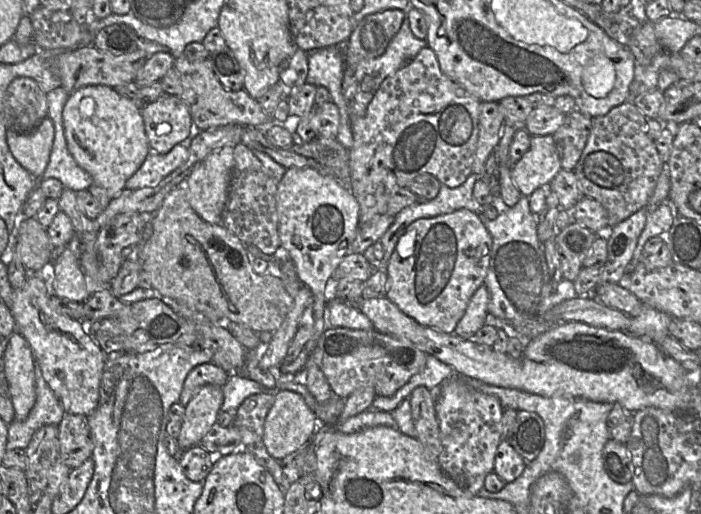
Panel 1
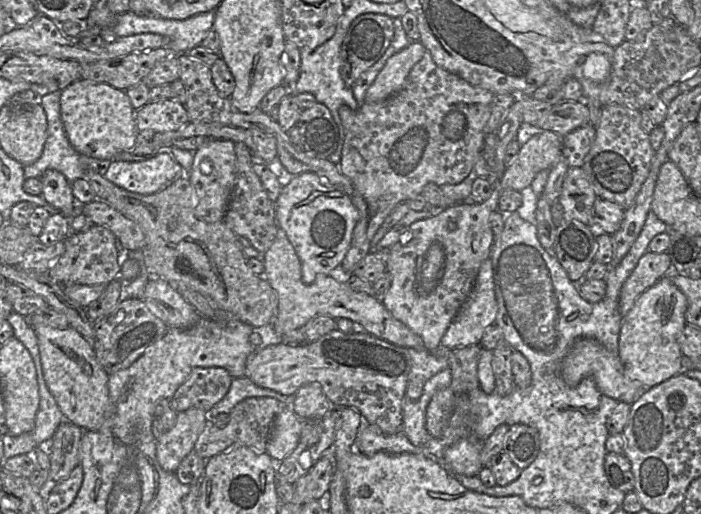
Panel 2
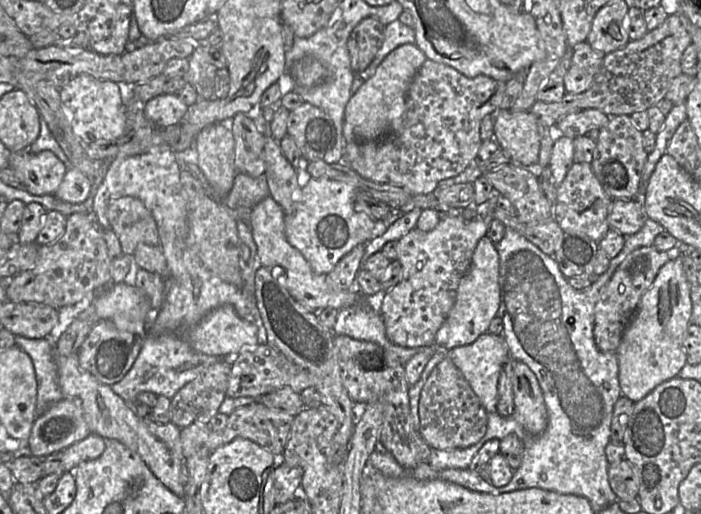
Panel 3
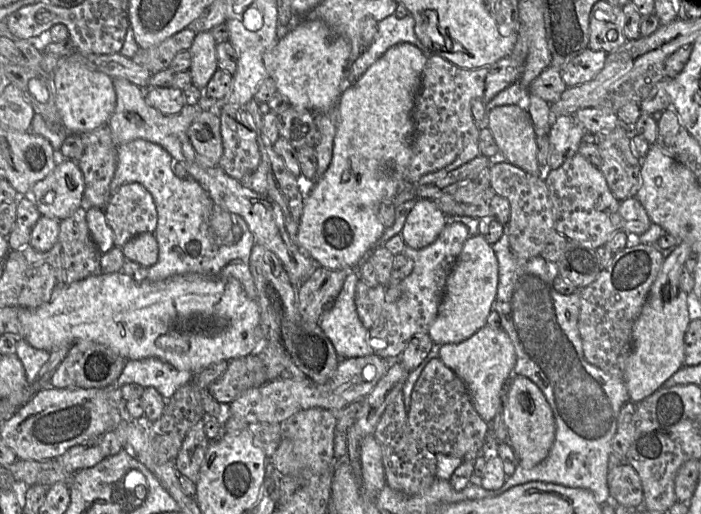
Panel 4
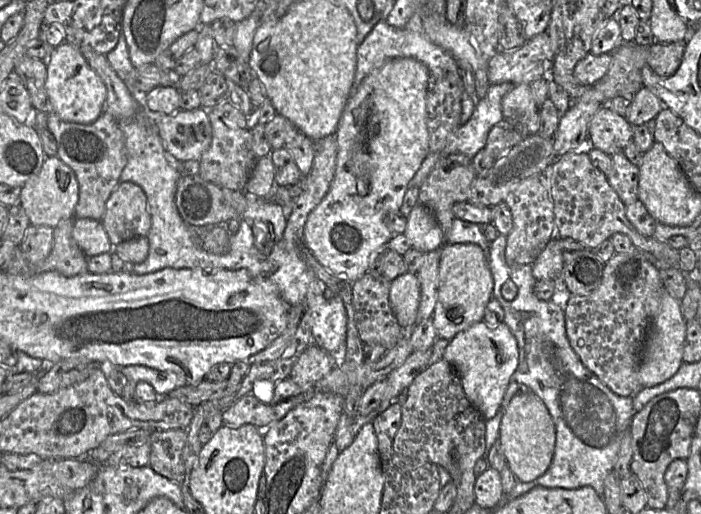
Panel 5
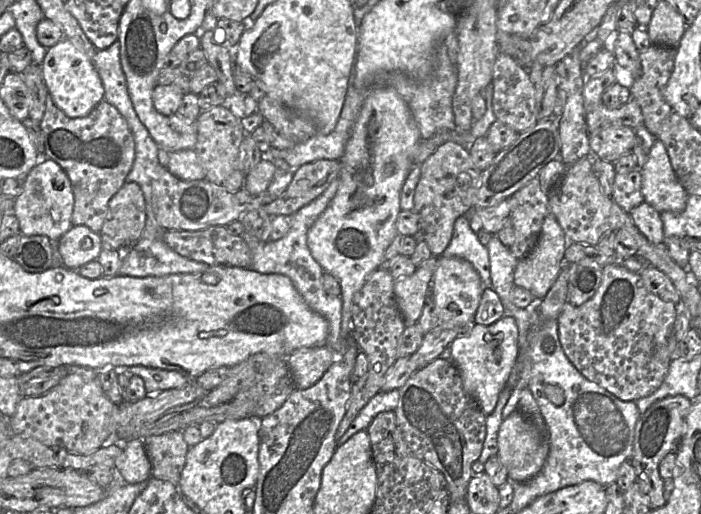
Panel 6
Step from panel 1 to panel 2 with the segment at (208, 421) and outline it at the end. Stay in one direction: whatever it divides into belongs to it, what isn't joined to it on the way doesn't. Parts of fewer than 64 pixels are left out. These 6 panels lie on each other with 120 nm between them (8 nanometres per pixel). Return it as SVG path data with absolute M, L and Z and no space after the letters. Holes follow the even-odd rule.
M187 409L178 413L174 426L156 439L156 459L164 471L175 473L181 461L193 451L206 421L205 411Z

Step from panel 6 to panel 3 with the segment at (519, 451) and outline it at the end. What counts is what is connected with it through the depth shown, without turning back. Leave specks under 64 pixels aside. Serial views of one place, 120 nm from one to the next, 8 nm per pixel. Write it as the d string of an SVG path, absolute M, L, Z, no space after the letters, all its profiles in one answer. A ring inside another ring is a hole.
M515 362L512 387L514 398L512 417L529 434L540 435L548 424L547 409L535 374L523 362Z

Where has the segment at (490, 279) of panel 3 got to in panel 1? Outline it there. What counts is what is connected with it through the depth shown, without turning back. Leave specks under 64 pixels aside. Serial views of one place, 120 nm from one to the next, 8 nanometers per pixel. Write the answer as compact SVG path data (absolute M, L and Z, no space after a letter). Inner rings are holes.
M481 285L471 297L466 311L457 323L454 334L463 339L473 340L476 332L485 325L488 315L489 292Z

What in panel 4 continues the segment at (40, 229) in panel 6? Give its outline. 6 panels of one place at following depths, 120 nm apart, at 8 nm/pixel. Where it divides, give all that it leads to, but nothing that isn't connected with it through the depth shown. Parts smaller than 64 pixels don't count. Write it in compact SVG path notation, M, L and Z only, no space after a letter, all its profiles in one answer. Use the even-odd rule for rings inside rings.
M60 159L52 172L22 197L33 202L41 216L61 222L83 207L84 191L84 177L77 163Z

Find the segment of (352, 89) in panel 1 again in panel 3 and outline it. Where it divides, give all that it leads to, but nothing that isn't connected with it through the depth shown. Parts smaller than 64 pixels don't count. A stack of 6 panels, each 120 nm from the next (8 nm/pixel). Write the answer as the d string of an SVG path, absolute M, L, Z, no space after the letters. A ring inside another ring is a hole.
M372 17L363 19L352 30L347 47L354 73L365 70L373 61L383 44L384 30L385 25Z

